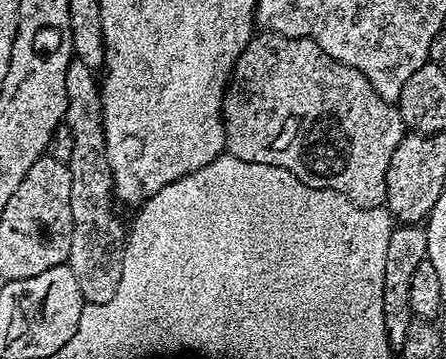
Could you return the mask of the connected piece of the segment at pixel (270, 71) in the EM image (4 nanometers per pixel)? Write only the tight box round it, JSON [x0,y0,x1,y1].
[222,33,404,209]

